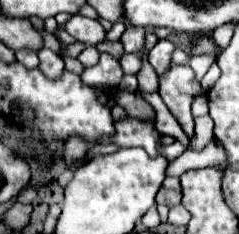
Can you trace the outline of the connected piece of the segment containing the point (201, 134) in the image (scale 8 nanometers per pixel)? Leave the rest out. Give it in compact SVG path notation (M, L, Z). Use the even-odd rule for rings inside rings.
M209 115L197 117L195 119L195 133L193 133L193 141L189 143L189 149L201 151L211 139L213 139L213 119Z

